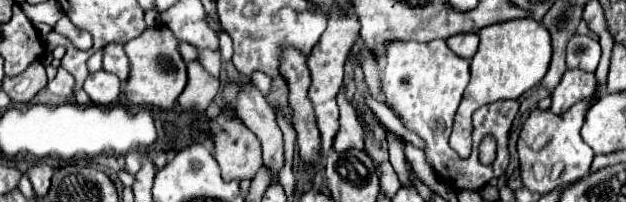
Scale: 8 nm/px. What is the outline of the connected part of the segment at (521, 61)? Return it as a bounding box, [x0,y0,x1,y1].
[450,17,550,159]

